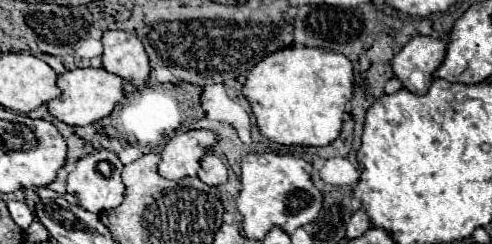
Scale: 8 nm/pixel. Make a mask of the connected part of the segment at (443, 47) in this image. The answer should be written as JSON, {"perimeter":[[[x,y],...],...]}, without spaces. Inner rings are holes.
{"perimeter":[[[415,36],[393,58],[393,72],[403,86],[415,94],[425,94],[431,88],[433,74],[447,54],[447,42],[433,36]],[[415,74],[421,74],[417,80]]]}

